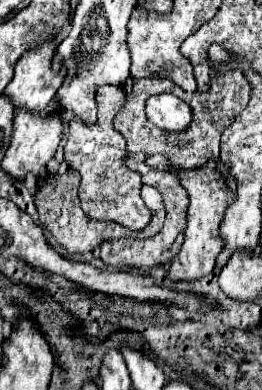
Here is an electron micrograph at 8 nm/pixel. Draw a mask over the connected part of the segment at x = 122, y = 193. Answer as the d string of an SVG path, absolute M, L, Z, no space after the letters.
M100 86L96 92L96 104L98 122L94 126L84 126L78 120L70 122L64 146L64 160L68 168L80 174L80 206L92 220L110 220L130 230L144 230L152 220L152 212L140 198L140 174L128 170L123 162L127 152L126 141L114 130L114 116L126 104L126 92L120 86Z

